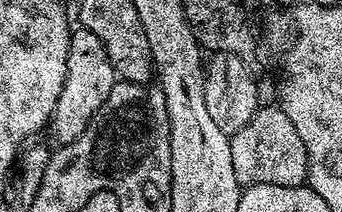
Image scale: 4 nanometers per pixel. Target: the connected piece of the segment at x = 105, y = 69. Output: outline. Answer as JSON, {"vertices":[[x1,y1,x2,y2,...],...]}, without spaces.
{"vertices":[[75,28,68,43,68,71,64,75,64,87,60,87,60,99,56,99,56,107,48,126,48,133,54,136,55,146,67,145,72,143,72,139,80,139,80,135,84,135,84,127,88,127,96,111,104,107,104,99,108,99,115,83,112,59,108,59,104,43,100,43,92,31]]}

